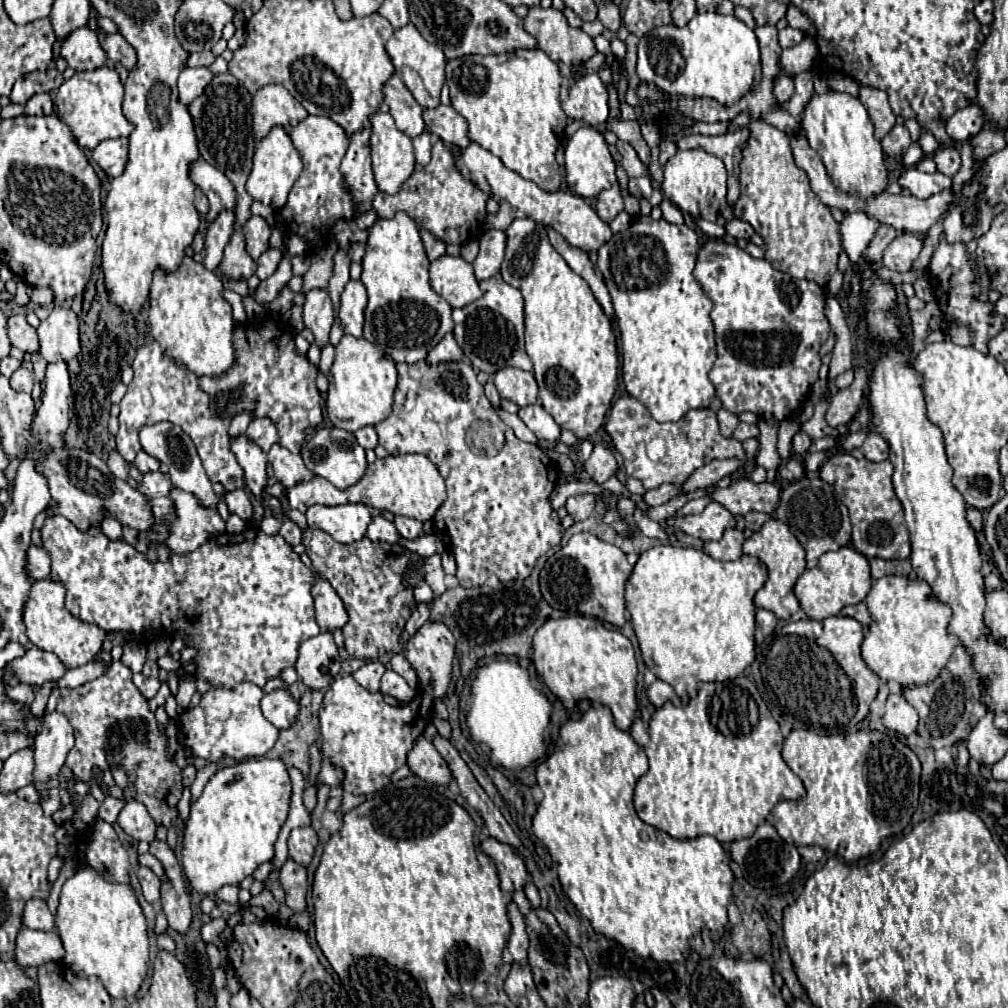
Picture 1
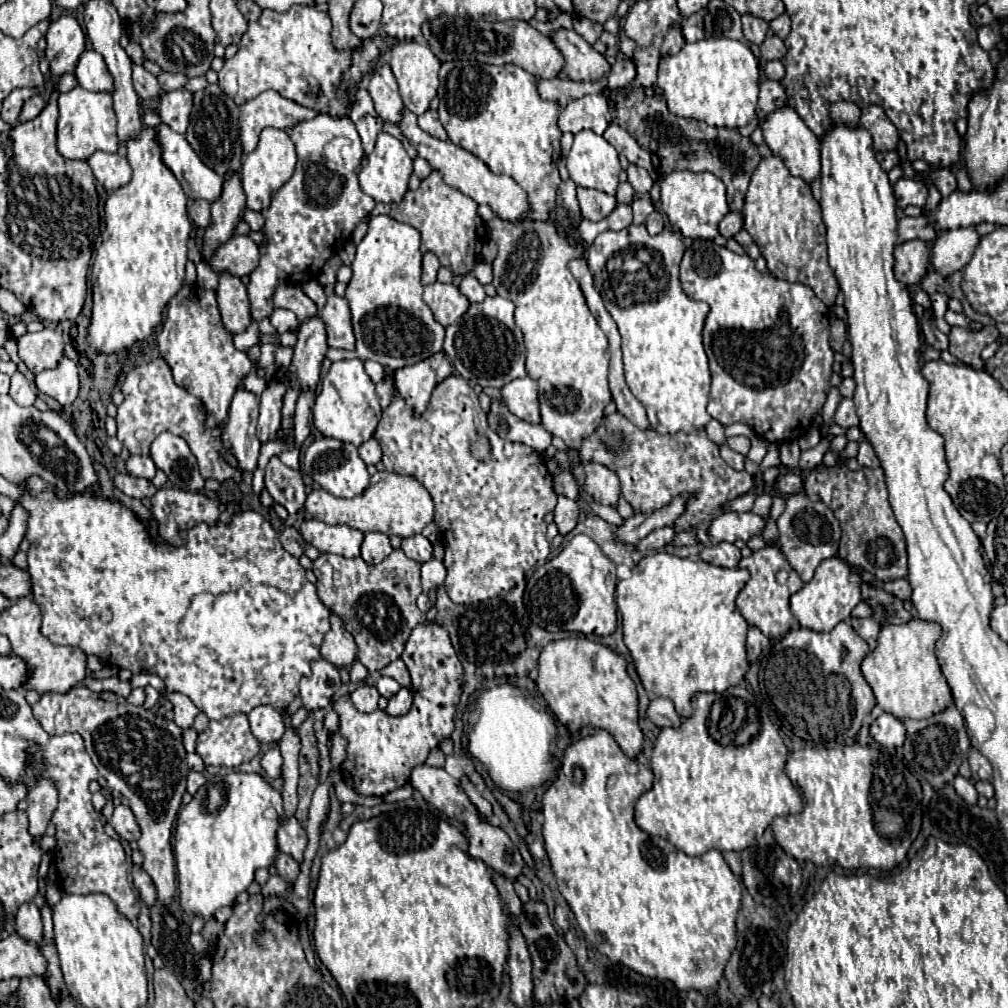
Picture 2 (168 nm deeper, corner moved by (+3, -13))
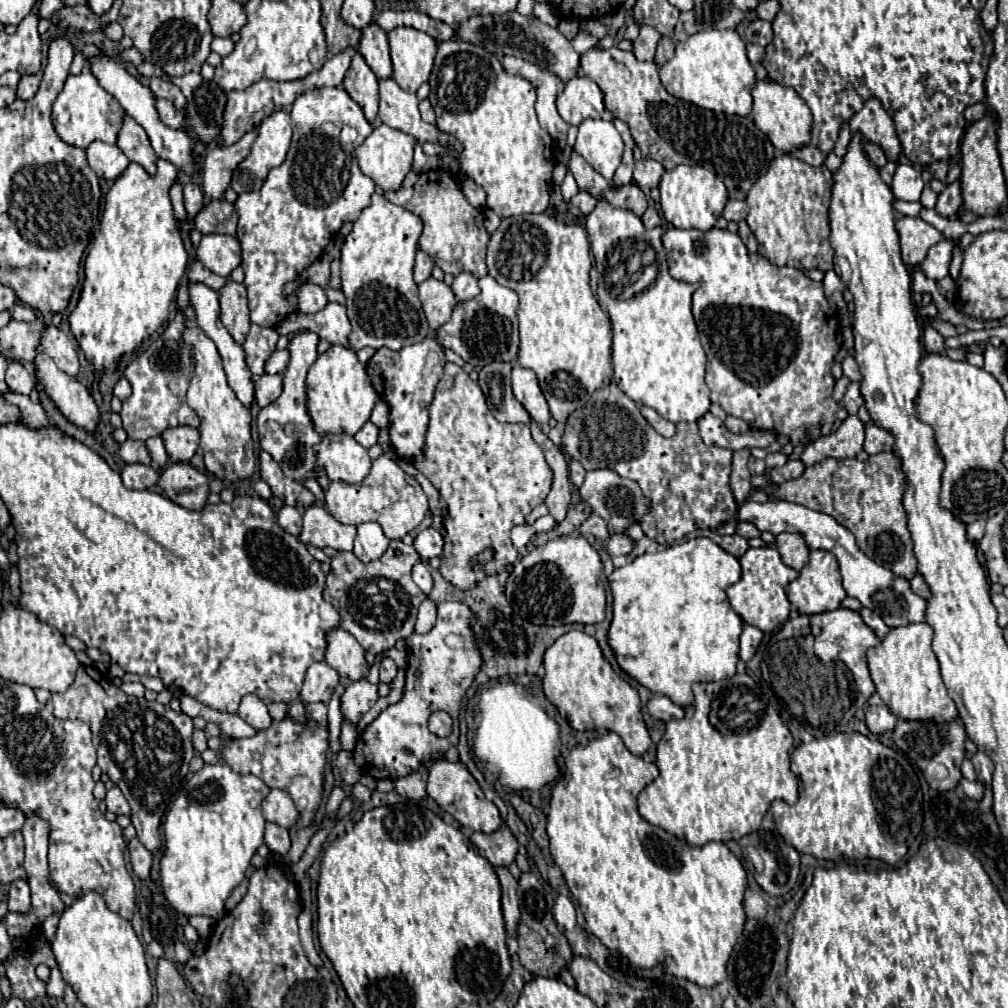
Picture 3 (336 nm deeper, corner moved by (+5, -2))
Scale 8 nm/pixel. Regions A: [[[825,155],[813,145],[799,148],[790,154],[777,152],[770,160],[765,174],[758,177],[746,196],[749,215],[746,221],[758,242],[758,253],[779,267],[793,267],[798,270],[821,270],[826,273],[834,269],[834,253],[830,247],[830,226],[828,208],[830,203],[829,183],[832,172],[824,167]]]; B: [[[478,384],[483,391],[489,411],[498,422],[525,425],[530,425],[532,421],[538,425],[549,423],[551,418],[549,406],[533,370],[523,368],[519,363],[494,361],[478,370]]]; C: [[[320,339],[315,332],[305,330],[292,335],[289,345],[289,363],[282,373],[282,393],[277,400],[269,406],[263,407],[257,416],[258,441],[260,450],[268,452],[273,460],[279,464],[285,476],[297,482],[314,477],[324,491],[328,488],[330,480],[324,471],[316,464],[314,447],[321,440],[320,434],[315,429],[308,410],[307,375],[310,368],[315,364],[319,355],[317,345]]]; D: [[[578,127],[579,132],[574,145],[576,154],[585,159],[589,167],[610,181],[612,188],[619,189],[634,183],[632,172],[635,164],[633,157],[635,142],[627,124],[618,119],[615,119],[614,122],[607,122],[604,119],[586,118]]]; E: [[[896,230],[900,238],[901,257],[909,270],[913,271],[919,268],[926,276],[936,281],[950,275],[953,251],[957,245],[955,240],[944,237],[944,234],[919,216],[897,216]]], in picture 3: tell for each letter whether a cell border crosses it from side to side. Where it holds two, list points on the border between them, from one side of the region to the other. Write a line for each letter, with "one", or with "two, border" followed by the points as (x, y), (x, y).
A: two, border (789, 155), (795, 156), (813, 166), (823, 165)
B: two, border (514, 363), (511, 369), (511, 391), (532, 420)
C: one
D: two, border (613, 122), (623, 142), (623, 153), (620, 164), (616, 168), (611, 181)
E: two, border (944, 237), (926, 252), (919, 267)

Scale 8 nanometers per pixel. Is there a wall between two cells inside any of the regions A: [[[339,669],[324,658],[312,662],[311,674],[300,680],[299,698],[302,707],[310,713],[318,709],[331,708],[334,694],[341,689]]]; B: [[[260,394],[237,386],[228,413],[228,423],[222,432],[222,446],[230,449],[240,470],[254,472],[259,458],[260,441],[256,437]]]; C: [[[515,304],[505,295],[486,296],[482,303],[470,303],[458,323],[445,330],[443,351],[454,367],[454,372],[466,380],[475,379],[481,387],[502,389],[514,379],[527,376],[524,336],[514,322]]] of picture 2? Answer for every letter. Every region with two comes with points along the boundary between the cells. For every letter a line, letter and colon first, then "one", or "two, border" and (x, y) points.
A: one
B: one
C: one

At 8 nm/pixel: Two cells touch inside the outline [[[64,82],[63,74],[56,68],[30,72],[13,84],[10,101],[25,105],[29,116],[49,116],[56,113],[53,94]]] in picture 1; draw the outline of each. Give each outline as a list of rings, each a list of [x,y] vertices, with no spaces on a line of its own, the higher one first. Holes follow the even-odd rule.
[[[47,68],[44,72],[30,72],[30,74],[18,78],[18,81],[13,84],[9,94],[10,101],[25,105],[36,94],[54,94],[64,82],[63,74],[56,68]]]
[[[51,93],[36,94],[25,104],[25,113],[29,116],[49,116],[56,113],[53,99]]]

